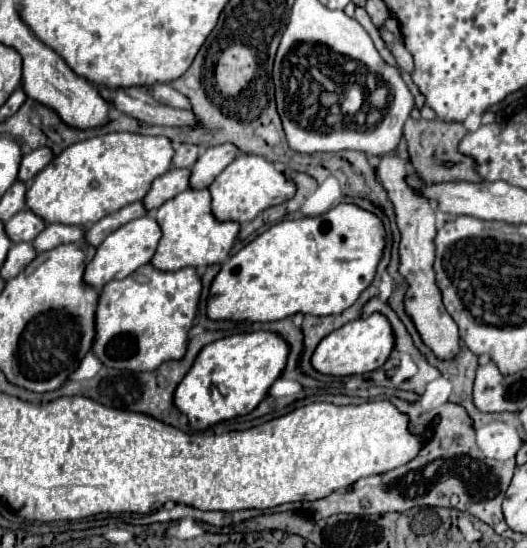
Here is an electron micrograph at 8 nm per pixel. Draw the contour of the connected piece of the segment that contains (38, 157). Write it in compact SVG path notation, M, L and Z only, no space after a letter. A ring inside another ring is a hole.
M39 147L31 153L27 153L19 165L19 181L23 181L23 183L31 181L51 159L53 159L53 153L47 147Z

